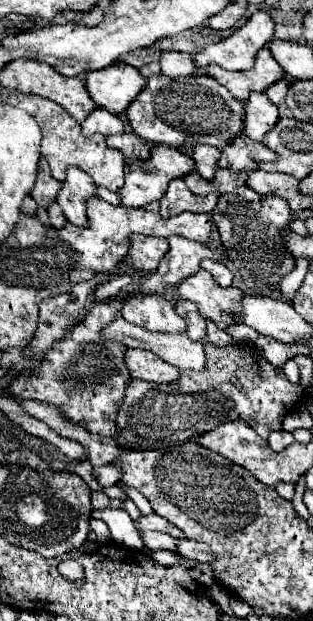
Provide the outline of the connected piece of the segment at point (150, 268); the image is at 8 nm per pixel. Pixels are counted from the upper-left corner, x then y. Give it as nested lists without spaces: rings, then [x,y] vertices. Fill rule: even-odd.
[[[130,235],[130,249],[128,249],[128,263],[136,271],[154,273],[158,261],[168,251],[168,241],[160,237],[146,237],[146,235]]]

